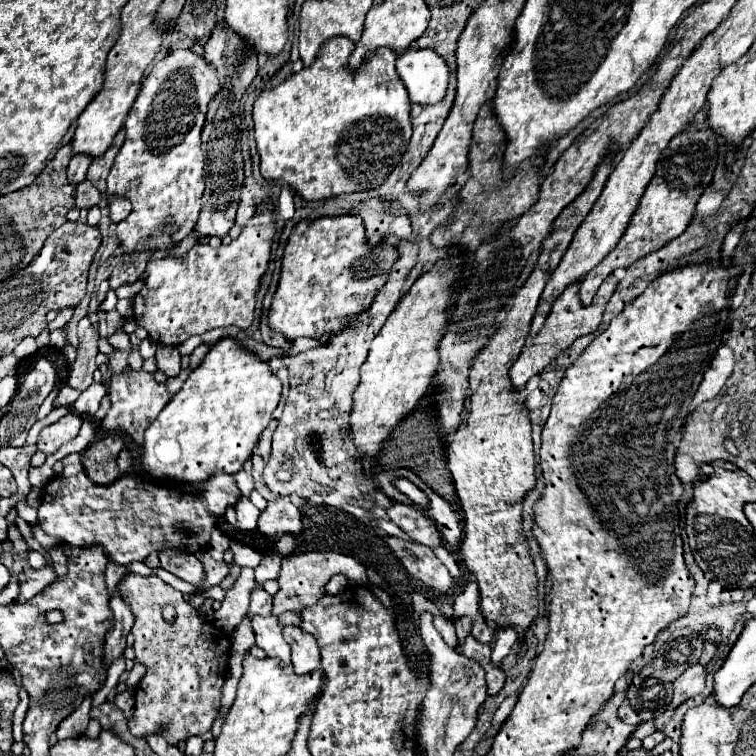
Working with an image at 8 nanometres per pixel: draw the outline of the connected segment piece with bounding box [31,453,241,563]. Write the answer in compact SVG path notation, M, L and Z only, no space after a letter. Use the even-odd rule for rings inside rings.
M71 453L63 459L63 473L53 477L37 509L39 521L31 525L33 539L45 549L57 549L61 543L87 545L103 543L117 563L145 561L153 551L161 549L163 541L169 541L181 551L195 553L205 549L215 525L215 515L223 515L227 505L235 505L241 497L233 475L213 475L209 483L197 491L197 495L183 493L181 489L169 489L165 483L157 485L145 481L135 473L121 475L113 485L97 485L83 473L81 455ZM125 489L133 491L133 499L125 495Z

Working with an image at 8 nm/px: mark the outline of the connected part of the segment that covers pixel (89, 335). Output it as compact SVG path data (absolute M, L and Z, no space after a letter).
M85 315L79 325L77 325L77 333L79 333L79 349L77 349L77 359L71 365L69 371L69 379L67 385L83 391L93 383L93 371L97 369L95 365L95 355L97 355L97 333L89 321L89 317Z

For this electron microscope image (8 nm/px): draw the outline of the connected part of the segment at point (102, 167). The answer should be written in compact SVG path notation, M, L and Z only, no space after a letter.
M121 129L121 131L115 135L111 147L109 147L101 157L95 157L95 159L91 161L91 165L89 165L87 181L91 181L101 193L105 193L105 179L107 179L107 173L109 173L109 169L111 169L111 163L113 163L117 151L121 149L123 141L125 141L125 129Z

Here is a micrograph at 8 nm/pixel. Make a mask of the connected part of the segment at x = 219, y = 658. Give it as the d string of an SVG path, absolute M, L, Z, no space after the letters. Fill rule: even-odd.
M125 575L117 589L135 617L131 627L131 635L135 637L133 661L149 667L135 689L135 713L129 719L129 731L135 737L161 735L169 745L177 745L191 735L201 737L211 729L221 707L221 689L231 653L229 635L215 627L213 621L199 619L183 595L157 575ZM165 605L173 605L177 611L171 623L161 615Z

